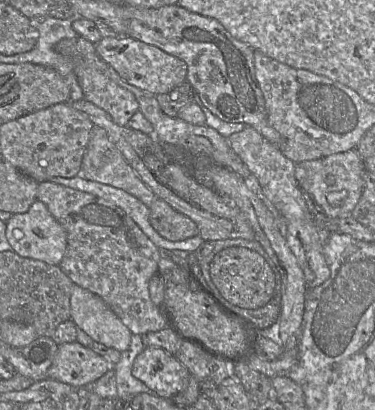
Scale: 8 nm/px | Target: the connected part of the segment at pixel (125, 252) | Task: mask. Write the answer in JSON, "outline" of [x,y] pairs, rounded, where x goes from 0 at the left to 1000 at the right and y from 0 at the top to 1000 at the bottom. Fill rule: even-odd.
{"outline":[[[133,441],[101,449],[99,488],[123,500],[176,563],[179,602],[157,651],[200,695],[272,727],[352,815],[387,817],[395,810],[451,800],[453,788],[432,749],[432,727],[419,746],[403,732],[397,712],[397,688],[424,663],[432,612],[344,524],[293,490]]]}

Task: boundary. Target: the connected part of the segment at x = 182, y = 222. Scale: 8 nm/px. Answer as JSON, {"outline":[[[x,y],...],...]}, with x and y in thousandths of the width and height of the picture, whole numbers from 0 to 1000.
{"outline":[[[424,483],[397,505],[397,539],[432,578],[453,588],[483,588],[531,573],[528,551],[512,534]]]}

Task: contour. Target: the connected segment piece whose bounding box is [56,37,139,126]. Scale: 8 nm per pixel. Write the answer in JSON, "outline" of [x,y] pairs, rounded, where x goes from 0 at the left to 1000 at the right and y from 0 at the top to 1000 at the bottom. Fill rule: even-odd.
{"outline":[[[221,90],[168,95],[149,110],[149,124],[181,141],[195,159],[195,176],[221,227],[221,241],[291,278],[296,290],[320,307],[339,307],[347,288],[371,268],[371,254],[357,232],[317,210],[283,183],[291,161],[259,132],[253,107]]]}

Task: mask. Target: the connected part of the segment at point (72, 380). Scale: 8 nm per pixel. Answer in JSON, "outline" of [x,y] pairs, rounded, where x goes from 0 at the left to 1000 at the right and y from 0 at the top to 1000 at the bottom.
{"outline":[[[200,832],[155,844],[125,920],[200,946],[235,946],[296,898],[280,873]]]}

